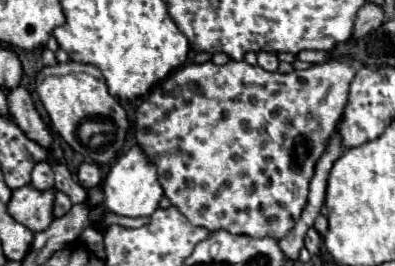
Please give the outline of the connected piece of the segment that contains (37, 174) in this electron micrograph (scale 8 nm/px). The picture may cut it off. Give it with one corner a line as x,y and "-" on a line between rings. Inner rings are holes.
38,162
32,170
32,186
38,190
48,190
54,186
54,170
48,162

